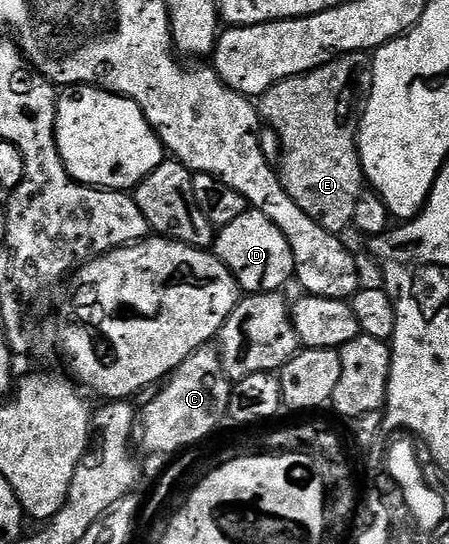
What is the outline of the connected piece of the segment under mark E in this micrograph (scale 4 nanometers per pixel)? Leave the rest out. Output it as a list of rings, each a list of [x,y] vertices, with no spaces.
[[[354,53],[351,55],[339,55],[330,63],[324,63],[322,67],[317,67],[313,71],[306,71],[304,75],[294,75],[291,79],[284,79],[282,83],[276,83],[271,90],[266,91],[259,99],[259,115],[271,130],[277,134],[277,143],[281,146],[281,167],[279,163],[279,174],[283,189],[291,197],[291,201],[295,201],[295,205],[299,205],[299,209],[303,209],[303,213],[307,213],[307,217],[311,217],[323,229],[327,229],[331,233],[345,233],[341,231],[349,231],[353,218],[355,217],[355,201],[359,201],[359,193],[366,190],[367,180],[365,171],[361,167],[361,158],[357,152],[357,124],[355,122],[355,107],[353,111],[353,94],[357,91],[357,75],[364,76],[367,68],[370,66],[371,59],[368,54]]]

